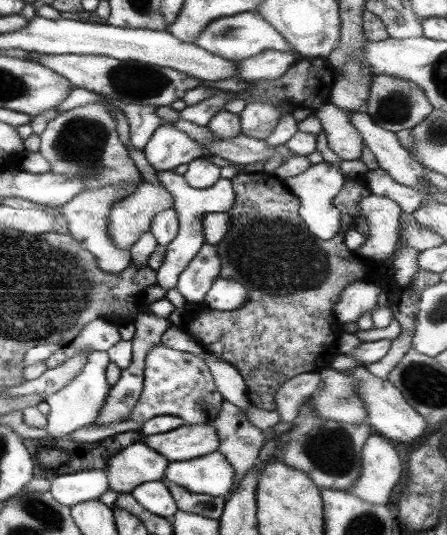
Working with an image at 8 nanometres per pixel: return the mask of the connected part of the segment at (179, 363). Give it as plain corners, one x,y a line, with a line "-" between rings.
165,341
152,347
145,357
144,388
139,402
126,421
144,423
161,415
180,418
186,425
207,424
214,426
223,404
223,396
217,390
211,370
203,358
191,353
174,351
167,347

